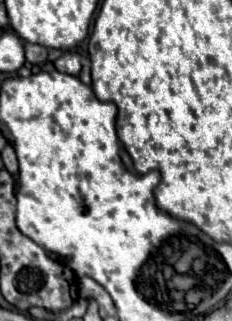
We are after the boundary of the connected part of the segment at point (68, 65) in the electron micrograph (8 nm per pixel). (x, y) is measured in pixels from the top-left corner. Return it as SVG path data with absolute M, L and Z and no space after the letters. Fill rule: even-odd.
M66 52L62 54L56 62L54 62L56 70L64 72L64 74L72 74L72 76L78 76L80 70L82 70L82 64L80 64L80 54L74 54L74 52Z

